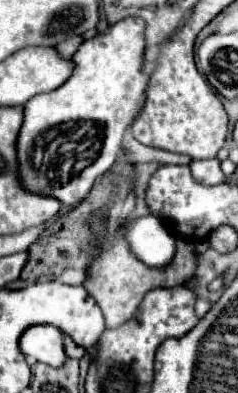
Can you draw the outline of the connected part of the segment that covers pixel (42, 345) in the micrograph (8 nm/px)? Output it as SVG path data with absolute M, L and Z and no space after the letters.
M30 325L20 337L20 349L26 357L60 367L66 359L62 347L62 333L54 325Z

